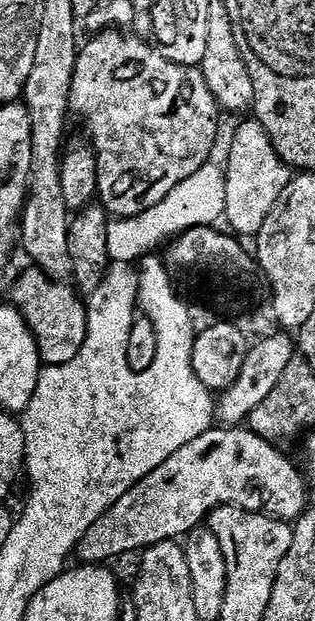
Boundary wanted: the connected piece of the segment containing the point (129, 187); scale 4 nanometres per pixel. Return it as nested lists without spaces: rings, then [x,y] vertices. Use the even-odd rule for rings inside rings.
[[[103,31],[97,35],[91,36],[90,42],[83,44],[78,51],[76,67],[72,75],[72,87],[70,88],[70,113],[73,116],[83,117],[86,120],[86,129],[91,133],[94,152],[98,159],[98,197],[100,204],[104,206],[111,218],[135,217],[160,203],[184,179],[196,175],[200,167],[204,167],[211,160],[210,152],[214,149],[214,144],[218,141],[218,116],[220,110],[212,91],[208,91],[208,83],[204,79],[201,68],[193,65],[181,65],[172,63],[162,50],[155,47],[149,40],[141,41],[138,37],[125,37],[122,31]]]

